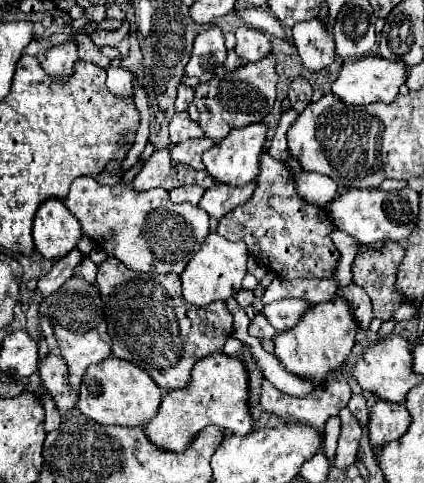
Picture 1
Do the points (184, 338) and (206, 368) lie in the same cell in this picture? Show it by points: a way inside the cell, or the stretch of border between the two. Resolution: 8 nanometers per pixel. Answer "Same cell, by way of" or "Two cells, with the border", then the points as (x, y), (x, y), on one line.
Two cells, with the border (163, 393), (188, 387), (195, 363), (198, 363), (201, 359), (206, 359), (209, 355), (216, 352), (223, 352)

